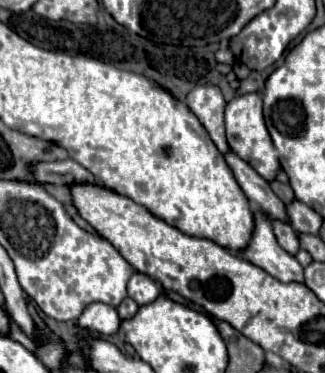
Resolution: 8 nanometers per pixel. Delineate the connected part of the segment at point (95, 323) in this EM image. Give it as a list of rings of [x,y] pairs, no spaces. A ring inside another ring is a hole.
[[[94,302],[82,312],[82,316],[78,318],[78,324],[98,336],[110,336],[118,332],[120,318],[118,318],[116,308],[102,302]]]

